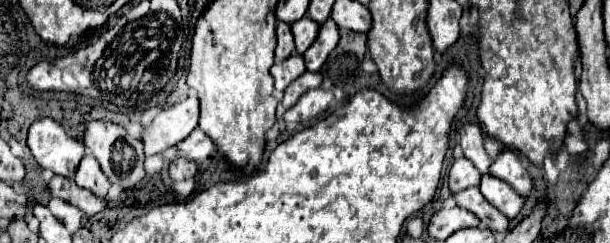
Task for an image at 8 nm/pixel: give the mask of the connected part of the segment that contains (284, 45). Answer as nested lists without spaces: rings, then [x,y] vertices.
[[[277,21],[277,49],[275,49],[277,61],[287,59],[293,51],[295,51],[295,45],[293,45],[291,25],[287,25],[283,21]]]

